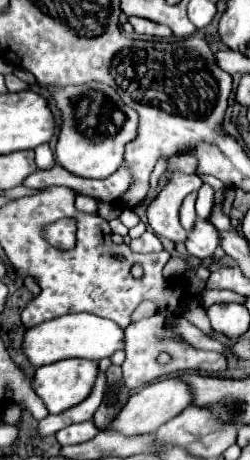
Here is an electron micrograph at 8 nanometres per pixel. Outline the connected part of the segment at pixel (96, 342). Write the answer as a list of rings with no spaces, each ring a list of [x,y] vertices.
[[[91,313],[57,317],[51,323],[47,321],[43,325],[33,327],[33,329],[27,329],[25,339],[23,339],[23,353],[37,367],[49,365],[49,363],[55,363],[61,359],[73,359],[73,357],[99,361],[99,359],[111,357],[119,349],[125,349],[123,329],[115,321],[103,319],[103,317],[97,317]]]

